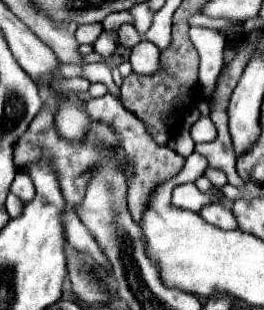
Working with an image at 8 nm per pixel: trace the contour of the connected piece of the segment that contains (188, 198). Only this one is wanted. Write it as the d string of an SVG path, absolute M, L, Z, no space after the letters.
M181 184L173 190L173 200L171 200L175 206L179 208L187 208L187 210L193 210L193 212L199 212L205 204L211 204L213 200L207 196L207 194L201 194L197 190L197 186L193 184Z

